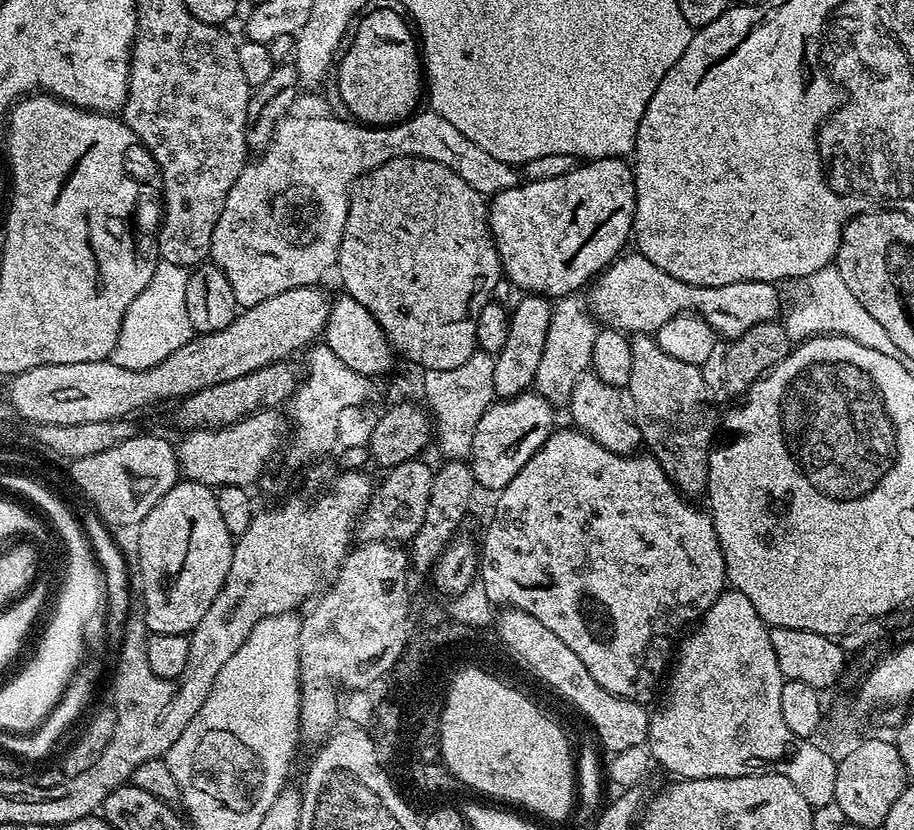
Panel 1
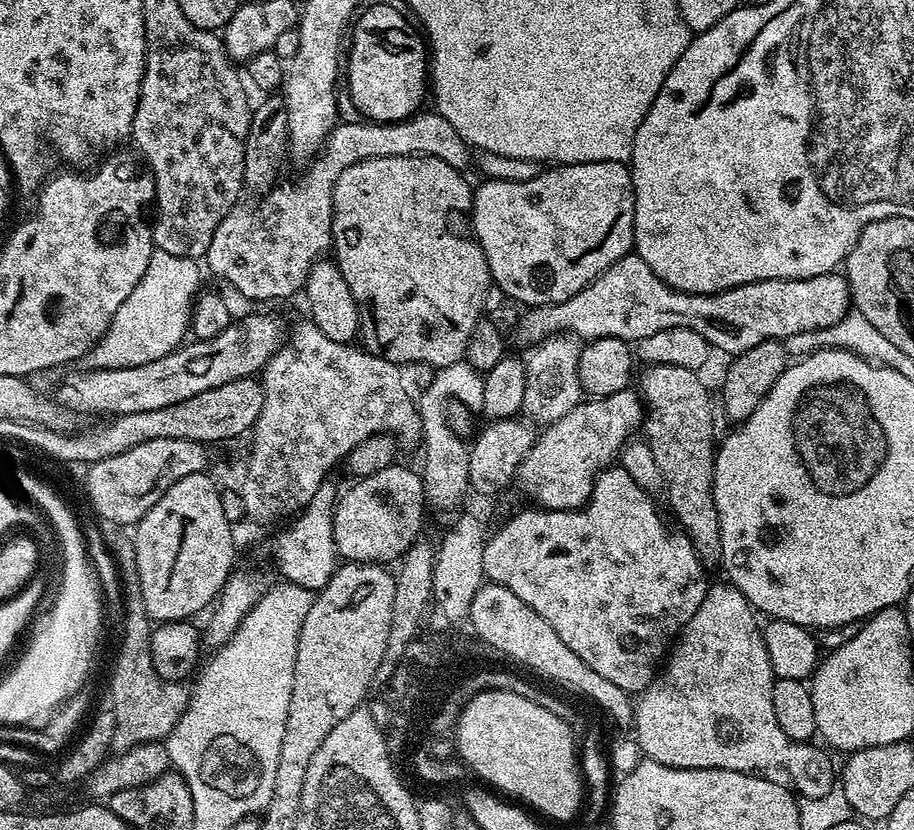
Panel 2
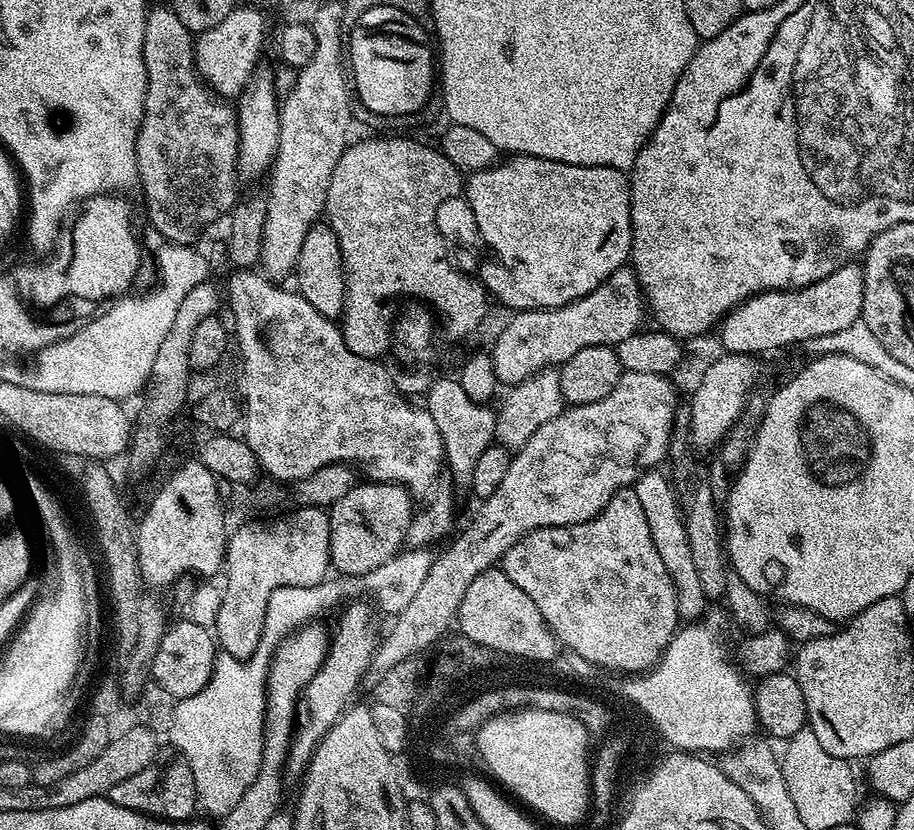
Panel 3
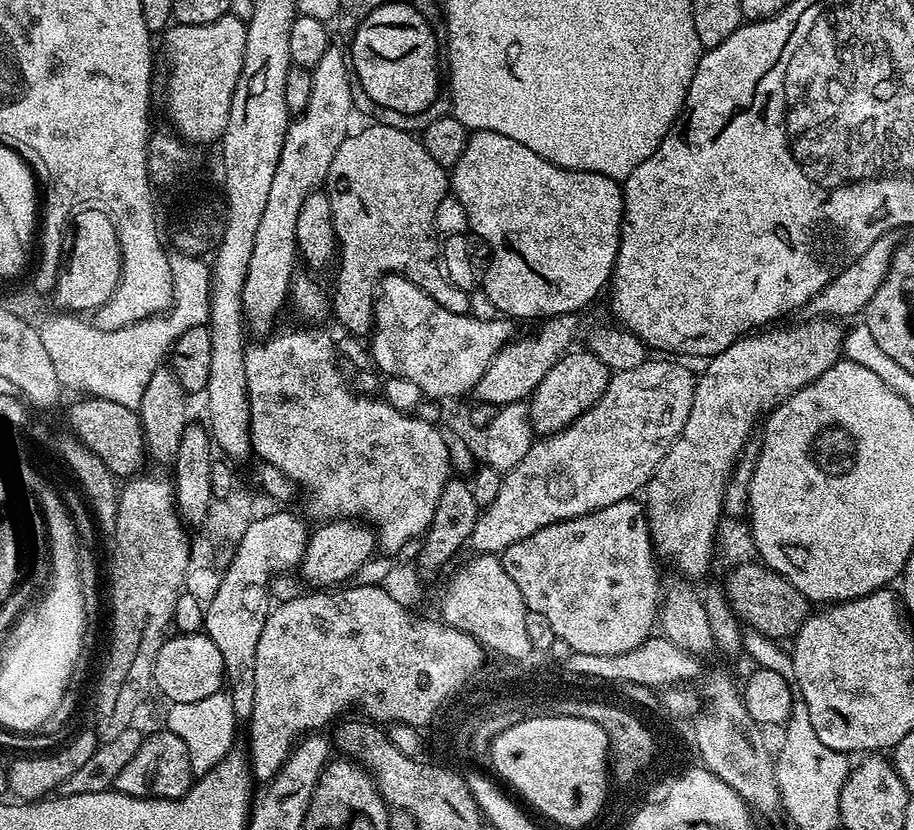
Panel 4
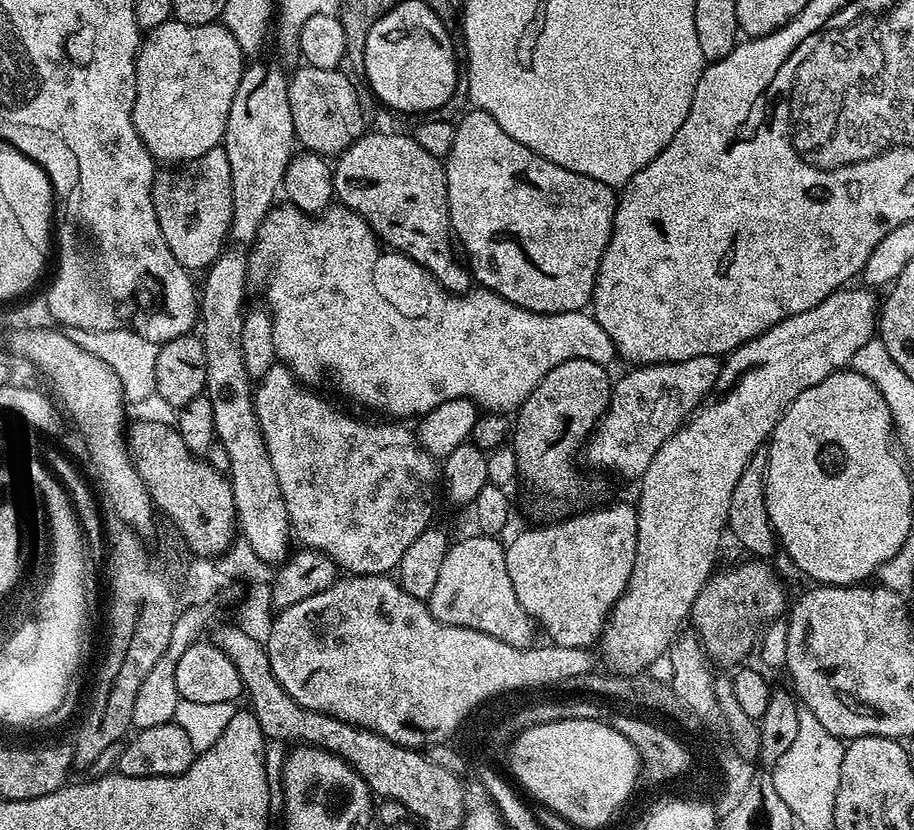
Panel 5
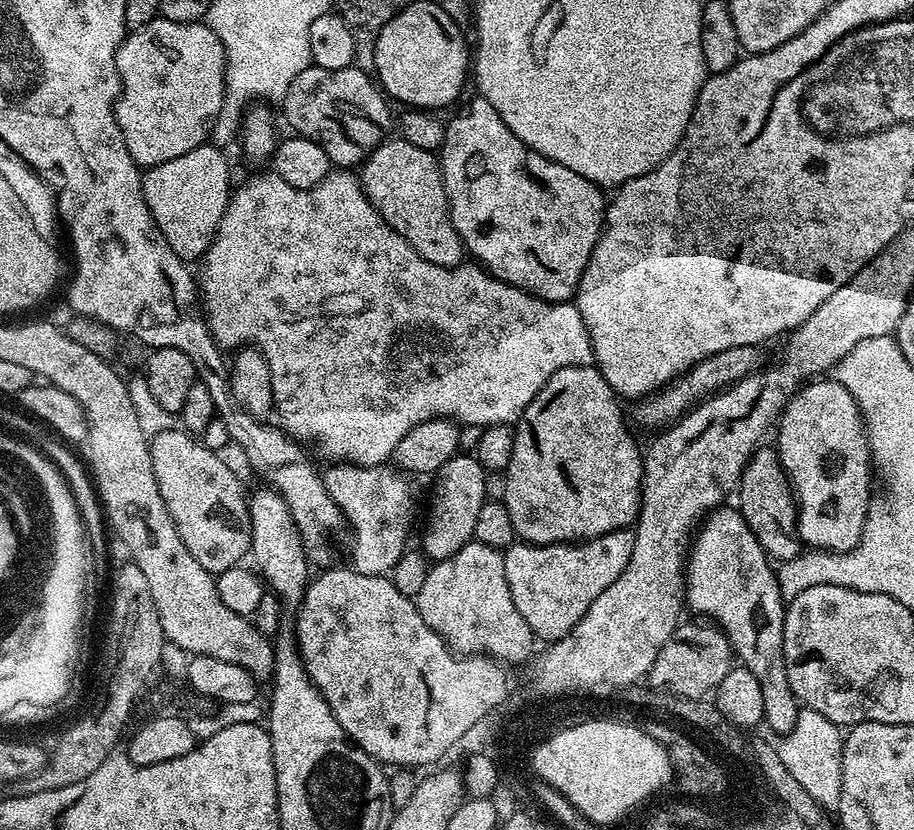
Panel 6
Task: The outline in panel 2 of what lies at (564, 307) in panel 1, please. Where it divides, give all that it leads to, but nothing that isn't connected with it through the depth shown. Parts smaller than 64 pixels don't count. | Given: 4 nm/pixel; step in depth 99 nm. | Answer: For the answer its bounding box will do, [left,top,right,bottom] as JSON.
[522,335,582,426]

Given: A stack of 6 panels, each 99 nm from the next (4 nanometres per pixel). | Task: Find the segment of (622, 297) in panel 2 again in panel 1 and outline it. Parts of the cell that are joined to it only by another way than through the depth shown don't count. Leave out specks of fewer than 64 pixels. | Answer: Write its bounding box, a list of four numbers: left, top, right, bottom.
[588,252,781,340]

